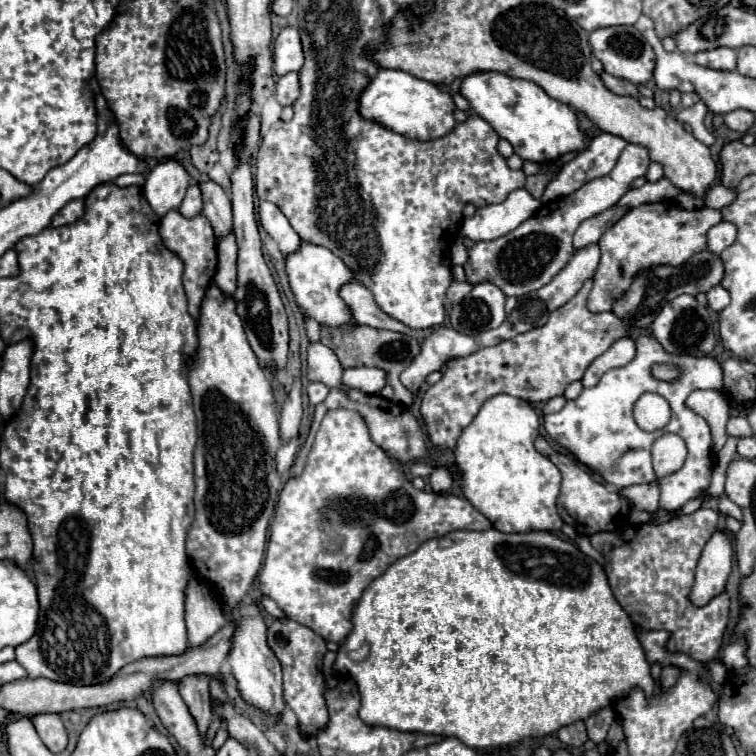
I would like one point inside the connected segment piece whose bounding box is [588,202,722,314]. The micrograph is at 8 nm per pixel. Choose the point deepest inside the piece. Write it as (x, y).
(651, 235)

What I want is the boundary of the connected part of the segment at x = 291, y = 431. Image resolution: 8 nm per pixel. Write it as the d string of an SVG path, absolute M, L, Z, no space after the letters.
M296 380L292 384L292 390L286 396L284 406L282 406L282 414L280 414L280 436L282 436L284 442L288 442L292 436L298 434L298 426L300 426L300 420L302 420L300 390L302 390L302 384L300 384L300 380Z

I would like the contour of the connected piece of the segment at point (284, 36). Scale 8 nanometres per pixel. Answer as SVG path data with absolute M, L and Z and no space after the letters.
M284 28L274 44L274 70L278 76L298 72L302 68L304 54L300 46L300 34L294 28Z

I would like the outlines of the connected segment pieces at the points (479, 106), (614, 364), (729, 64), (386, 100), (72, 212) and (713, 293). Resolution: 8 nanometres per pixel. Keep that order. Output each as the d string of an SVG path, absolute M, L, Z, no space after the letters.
M474 72L462 78L460 94L470 102L472 110L482 116L500 138L506 138L522 160L554 162L560 156L586 148L584 132L578 128L578 114L550 98L538 84L512 78L502 72Z
M620 338L616 340L604 354L600 354L598 358L594 358L594 362L588 366L586 374L584 374L584 386L596 386L598 380L602 378L602 374L606 374L606 370L618 368L618 366L626 366L636 354L636 346L630 338Z
M716 48L716 50L706 50L698 52L694 56L694 62L706 68L714 70L734 70L736 68L736 50L734 48Z
M380 70L358 96L358 112L362 118L414 140L436 140L446 136L456 124L452 96L440 86L418 80L402 70Z
M72 200L68 202L52 220L52 226L64 226L64 224L72 224L76 222L78 218L82 218L84 214L84 200Z
M714 286L712 290L708 290L706 298L708 298L708 306L716 312L724 310L730 304L730 294L722 286Z

